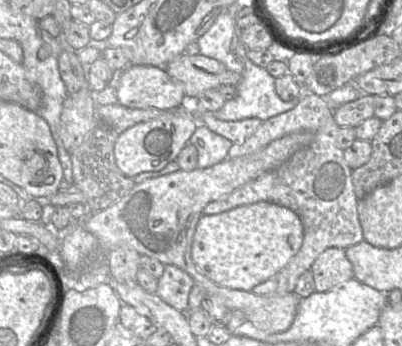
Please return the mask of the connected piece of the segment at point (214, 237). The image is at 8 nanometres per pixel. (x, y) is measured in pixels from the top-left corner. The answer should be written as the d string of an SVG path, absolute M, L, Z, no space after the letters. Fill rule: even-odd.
M273 202L242 205L219 214L202 214L193 236L191 257L201 274L214 283L236 290L251 291L282 270L303 243L303 225L291 209Z

